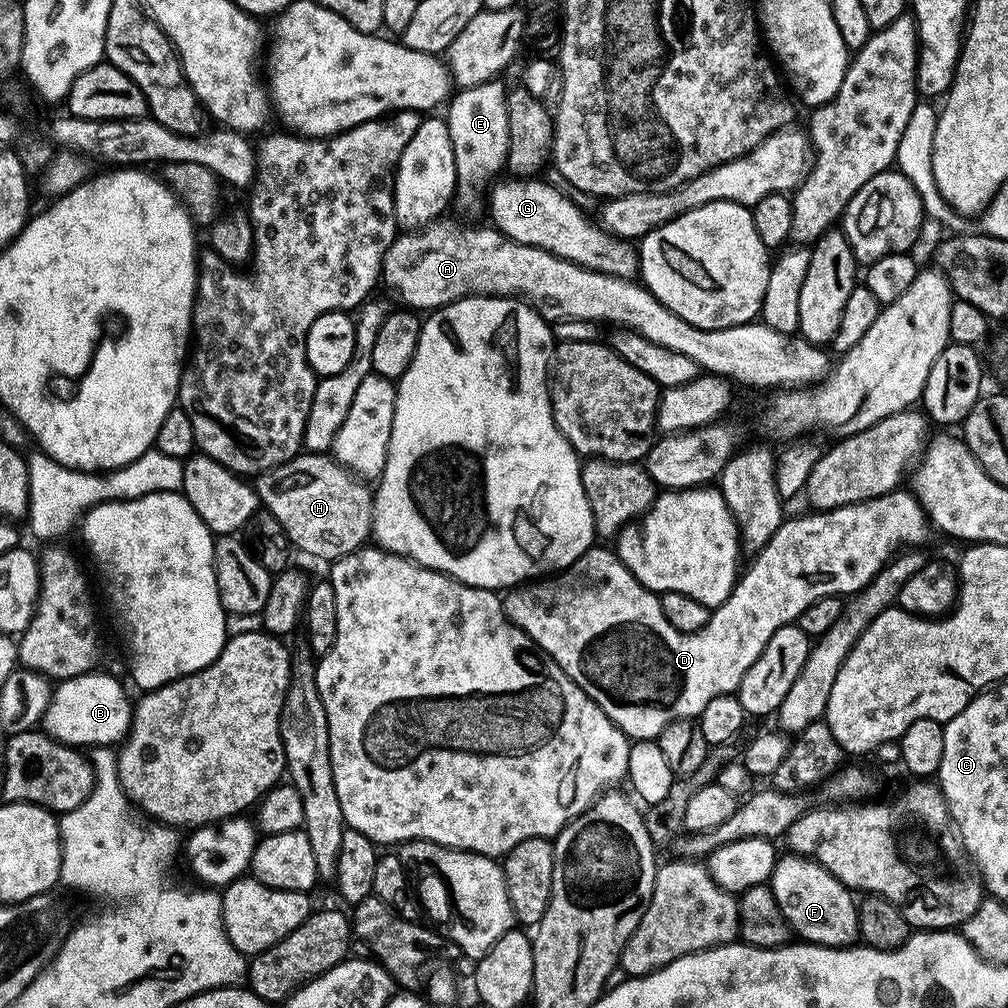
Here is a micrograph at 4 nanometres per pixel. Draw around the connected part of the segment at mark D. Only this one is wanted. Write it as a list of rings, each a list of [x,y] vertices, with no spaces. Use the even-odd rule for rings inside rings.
[[[908,490],[888,492],[884,496],[879,496],[873,500],[864,500],[860,504],[847,504],[841,508],[816,510],[811,514],[813,516],[800,516],[797,520],[785,519],[774,534],[774,538],[770,538],[767,546],[762,551],[755,553],[753,560],[756,561],[745,572],[743,569],[742,575],[737,579],[732,593],[726,598],[726,602],[722,606],[711,609],[706,626],[700,632],[679,632],[674,626],[670,626],[670,622],[666,622],[666,614],[662,614],[659,595],[651,592],[649,588],[641,586],[634,578],[632,571],[621,562],[615,551],[608,549],[607,552],[606,549],[599,548],[599,546],[593,546],[588,551],[583,552],[566,569],[543,578],[515,585],[503,597],[504,612],[512,623],[517,624],[624,731],[625,736],[633,741],[656,740],[662,734],[662,730],[666,730],[666,726],[670,726],[670,722],[699,718],[702,710],[706,710],[706,702],[710,702],[710,698],[735,693],[739,689],[746,670],[750,670],[750,666],[754,666],[754,662],[758,658],[758,654],[762,654],[766,642],[770,642],[770,638],[774,638],[774,634],[782,626],[799,621],[802,610],[806,610],[806,606],[810,606],[810,602],[827,596],[840,596],[845,594],[844,592],[850,592],[849,594],[860,592],[878,575],[881,568],[892,560],[894,553],[900,548],[899,544],[906,544],[902,546],[923,545],[924,535],[927,534],[928,528],[930,529],[930,521],[924,514],[924,507],[916,501],[915,496]]]

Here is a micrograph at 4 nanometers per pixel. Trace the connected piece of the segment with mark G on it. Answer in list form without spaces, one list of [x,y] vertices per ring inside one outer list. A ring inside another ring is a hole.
[[[541,178],[507,179],[493,183],[490,188],[490,195],[486,200],[486,208],[489,213],[492,211],[493,221],[491,220],[491,223],[496,231],[501,232],[504,236],[509,236],[514,242],[538,246],[564,260],[580,264],[584,268],[592,268],[595,272],[605,272],[611,276],[623,276],[625,278],[635,277],[639,273],[638,248],[631,239],[621,239],[609,233],[593,217],[591,220],[566,193],[559,192],[554,185],[547,184],[546,181],[540,180]]]

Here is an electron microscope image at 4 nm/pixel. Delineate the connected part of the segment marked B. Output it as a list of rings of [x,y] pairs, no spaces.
[[[93,670],[59,681],[44,705],[42,730],[47,736],[73,746],[116,746],[132,727],[133,701],[112,676]]]

